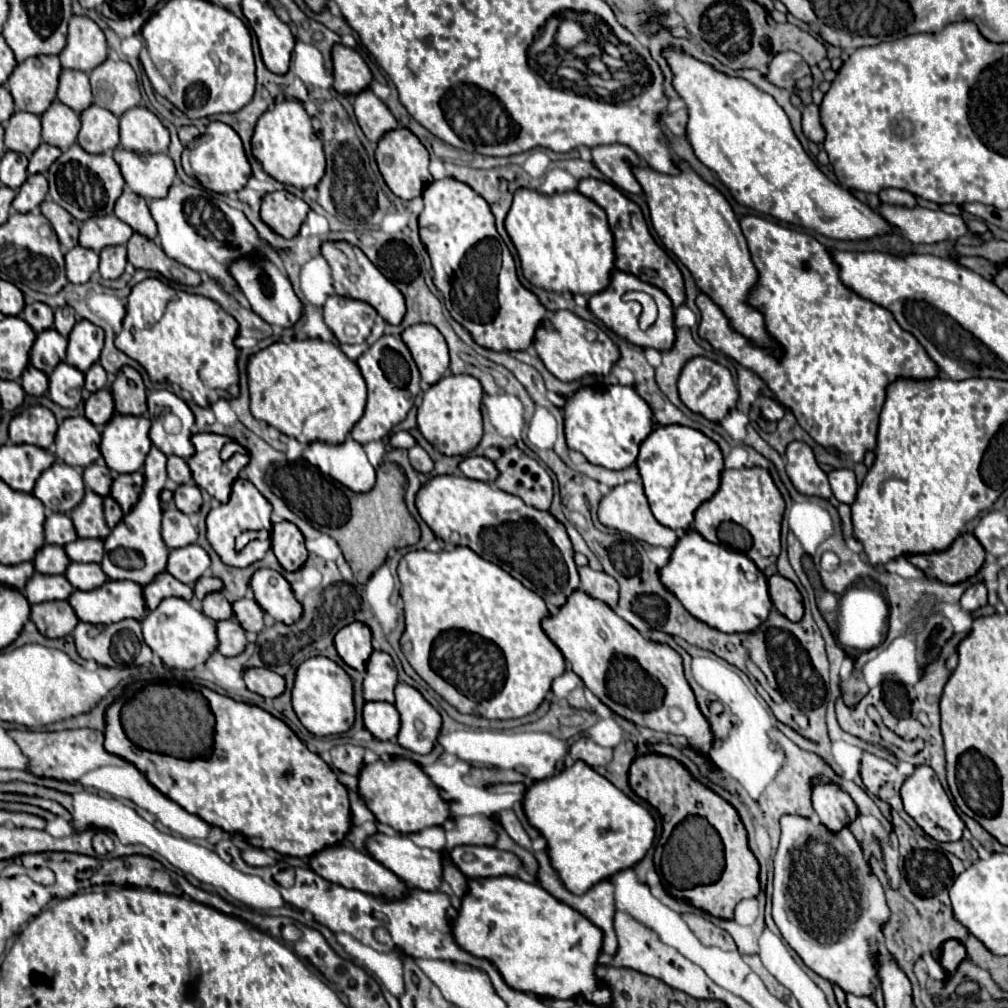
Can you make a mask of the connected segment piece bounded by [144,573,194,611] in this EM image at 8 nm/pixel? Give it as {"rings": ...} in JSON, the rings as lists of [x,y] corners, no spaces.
{"rings":[[[162,573],[160,577],[156,577],[156,581],[152,581],[152,585],[144,587],[144,599],[146,599],[148,611],[154,611],[160,605],[160,601],[166,597],[180,597],[180,599],[192,601],[194,587],[174,579],[170,573]]]}

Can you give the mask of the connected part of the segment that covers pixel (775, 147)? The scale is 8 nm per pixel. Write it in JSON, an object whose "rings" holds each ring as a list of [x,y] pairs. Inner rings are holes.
{"rings":[[[676,45],[662,49],[662,57],[666,59],[672,71],[672,85],[688,109],[686,137],[694,149],[694,155],[720,177],[720,181],[728,187],[728,191],[740,205],[746,205],[758,213],[772,215],[780,221],[794,223],[800,227],[808,227],[826,237],[834,237],[842,241],[868,239],[892,229],[876,211],[860,203],[850,191],[832,183],[816,167],[816,163],[806,155],[800,141],[796,139],[784,109],[774,101],[772,95],[764,93],[754,83],[742,77],[730,77],[714,69],[712,65],[690,57],[688,53],[680,51]]]}

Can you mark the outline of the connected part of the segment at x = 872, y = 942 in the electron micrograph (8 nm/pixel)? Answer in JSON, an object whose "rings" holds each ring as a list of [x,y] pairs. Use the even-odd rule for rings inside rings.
{"rings":[[[782,815],[780,817],[780,845],[774,857],[774,893],[772,917],[786,943],[800,955],[806,967],[820,977],[842,987],[846,993],[874,997],[872,981],[878,977],[880,933],[890,921],[890,909],[878,877],[866,861],[858,839],[848,827],[830,831],[816,817]]]}

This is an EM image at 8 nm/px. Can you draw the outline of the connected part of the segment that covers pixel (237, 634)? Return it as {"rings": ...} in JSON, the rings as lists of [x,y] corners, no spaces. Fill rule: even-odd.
{"rings":[[[220,621],[218,623],[218,651],[226,657],[236,657],[244,651],[248,639],[244,635],[244,629],[236,621]]]}

